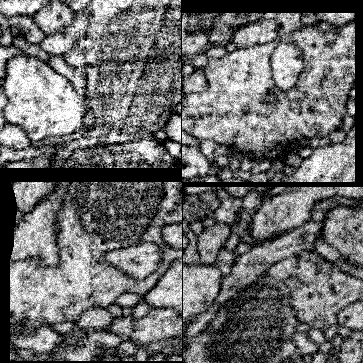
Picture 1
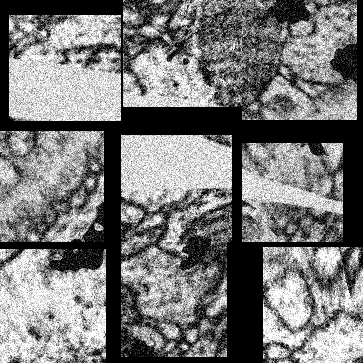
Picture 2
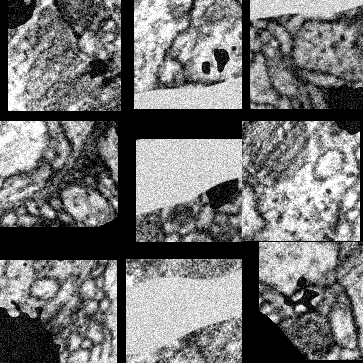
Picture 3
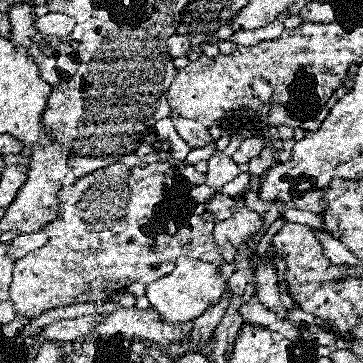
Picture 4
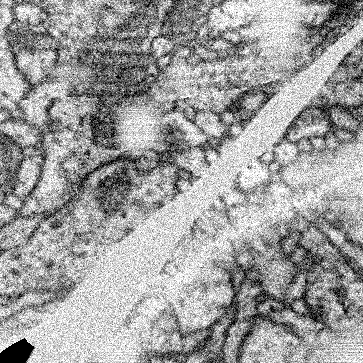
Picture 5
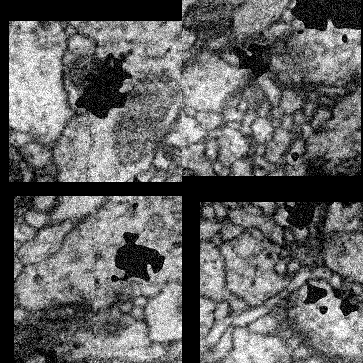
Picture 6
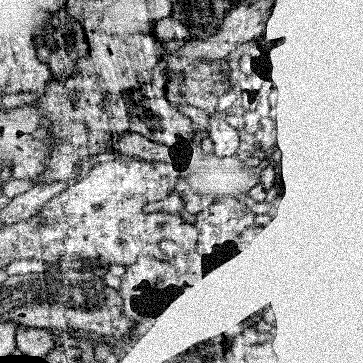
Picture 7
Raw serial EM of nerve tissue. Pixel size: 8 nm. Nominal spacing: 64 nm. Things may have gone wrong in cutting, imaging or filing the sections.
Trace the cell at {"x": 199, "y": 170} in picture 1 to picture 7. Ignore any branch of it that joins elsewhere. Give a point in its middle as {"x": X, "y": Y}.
{"x": 162, "y": 122}

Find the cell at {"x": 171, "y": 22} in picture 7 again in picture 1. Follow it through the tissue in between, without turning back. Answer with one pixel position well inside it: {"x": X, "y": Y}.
{"x": 195, "y": 43}

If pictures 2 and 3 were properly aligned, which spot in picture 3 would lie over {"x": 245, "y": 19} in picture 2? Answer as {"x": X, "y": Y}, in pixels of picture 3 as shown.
{"x": 78, "y": 100}

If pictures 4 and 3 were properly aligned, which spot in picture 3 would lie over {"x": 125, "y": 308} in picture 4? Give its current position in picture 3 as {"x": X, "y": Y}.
{"x": 352, "y": 217}

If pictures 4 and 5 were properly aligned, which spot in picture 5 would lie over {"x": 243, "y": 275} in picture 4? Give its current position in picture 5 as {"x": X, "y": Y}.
{"x": 258, "y": 278}

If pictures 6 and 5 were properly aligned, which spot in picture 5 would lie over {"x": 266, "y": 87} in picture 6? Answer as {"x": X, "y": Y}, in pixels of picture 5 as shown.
{"x": 265, "y": 89}

